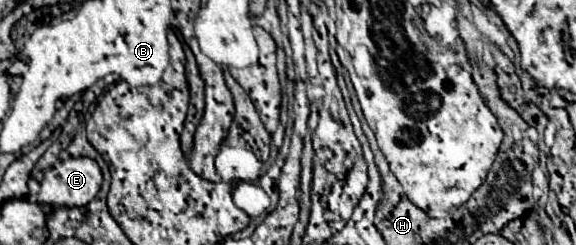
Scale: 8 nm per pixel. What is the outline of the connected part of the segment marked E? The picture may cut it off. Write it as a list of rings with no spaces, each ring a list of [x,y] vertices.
[[[70,157],[66,161],[56,161],[52,169],[44,173],[44,181],[40,183],[38,203],[42,205],[62,205],[62,207],[82,207],[88,205],[102,185],[102,171],[98,163],[90,157]]]

